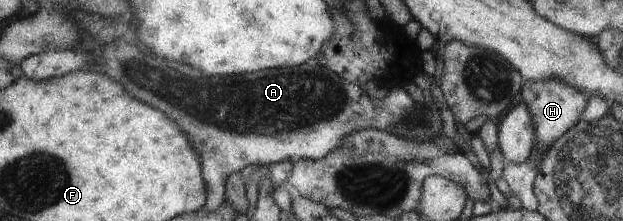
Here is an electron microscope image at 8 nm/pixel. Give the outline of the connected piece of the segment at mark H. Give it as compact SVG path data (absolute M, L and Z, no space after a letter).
M558 79L526 81L521 94L533 123L533 151L536 154L545 154L555 139L577 122L588 103L587 97L578 88Z

